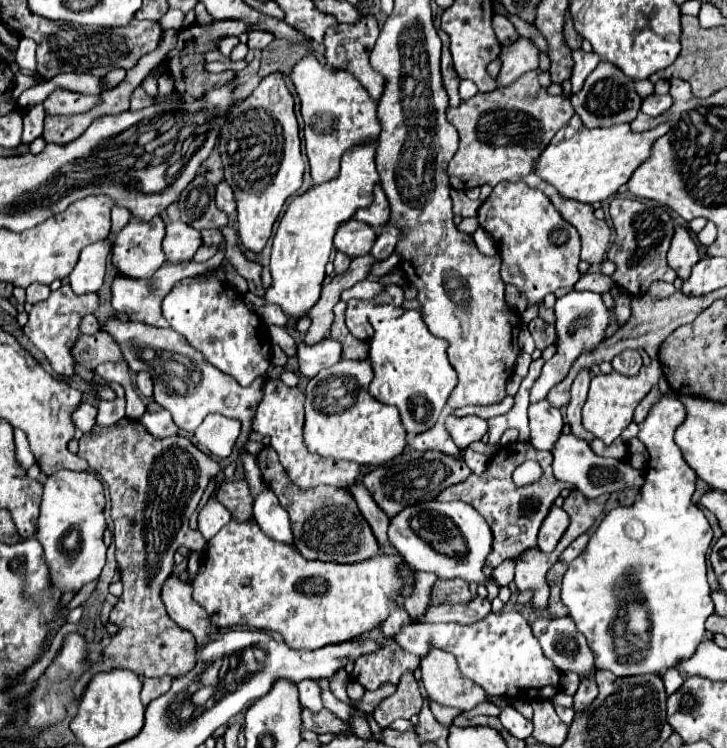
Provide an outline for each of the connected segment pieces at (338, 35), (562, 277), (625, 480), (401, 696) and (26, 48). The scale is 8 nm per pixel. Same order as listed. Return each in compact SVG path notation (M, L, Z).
M365 15L365 17L361 17L361 21L357 25L337 25L337 29L329 29L329 33L325 35L325 41L323 41L327 63L335 69L345 69L345 71L353 73L375 101L381 99L383 89L385 89L385 77L381 73L377 73L369 63L369 55L375 47L377 37L379 37L379 31L377 31L375 17Z
M499 183L479 207L477 219L479 225L497 239L499 255L503 259L503 281L515 285L527 297L529 305L539 303L547 293L573 289L579 281L579 233L561 217L543 191L531 189L525 183Z
M561 433L553 447L553 473L559 481L573 483L585 497L595 499L603 493L621 491L627 487L641 487L643 485L643 471L635 471L629 463L621 463L617 459L605 459L591 451L587 441L581 441L573 433Z
M405 671L403 677L401 677L401 683L397 687L397 691L383 699L375 711L373 711L373 717L375 721L381 725L381 727L387 727L389 723L393 723L397 717L403 717L403 719L411 719L413 715L417 715L421 711L421 705L423 705L423 697L421 697L421 691L419 691L419 685L417 685L417 679L413 677L411 671Z
M23 37L19 43L19 67L25 71L33 71L37 65L35 61L35 41Z

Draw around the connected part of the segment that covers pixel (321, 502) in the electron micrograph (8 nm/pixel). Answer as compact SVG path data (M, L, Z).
M265 447L257 455L259 469L263 473L263 481L275 491L279 503L291 517L293 545L305 559L319 561L335 561L335 563L357 563L361 559L375 557L379 553L379 543L357 509L351 493L339 487L319 485L315 489L299 489L283 469L277 451L273 447Z

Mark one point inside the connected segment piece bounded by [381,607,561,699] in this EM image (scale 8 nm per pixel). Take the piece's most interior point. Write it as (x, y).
(499, 653)

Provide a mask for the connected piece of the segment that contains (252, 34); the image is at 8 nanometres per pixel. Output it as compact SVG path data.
M249 31L249 39L247 39L247 47L249 49L263 49L273 41L273 37L269 37L269 33L257 33L257 31Z

